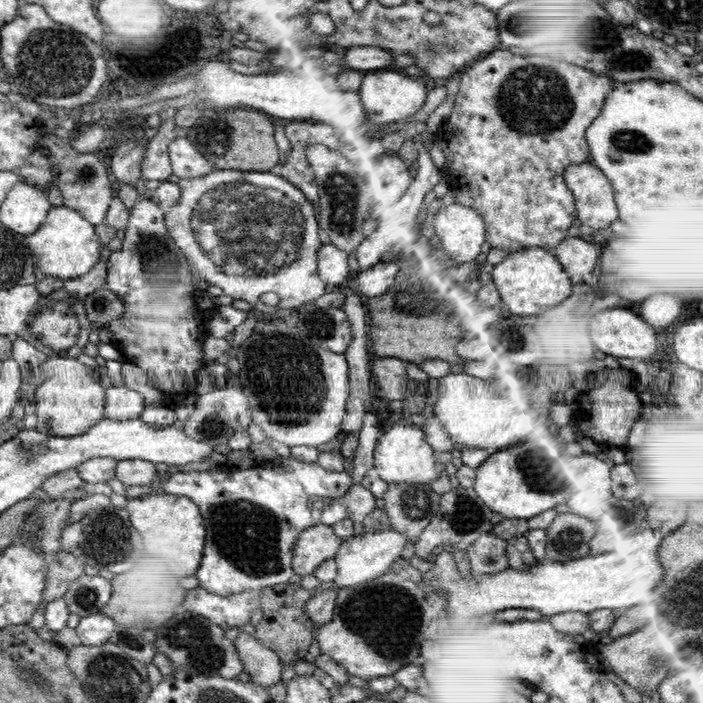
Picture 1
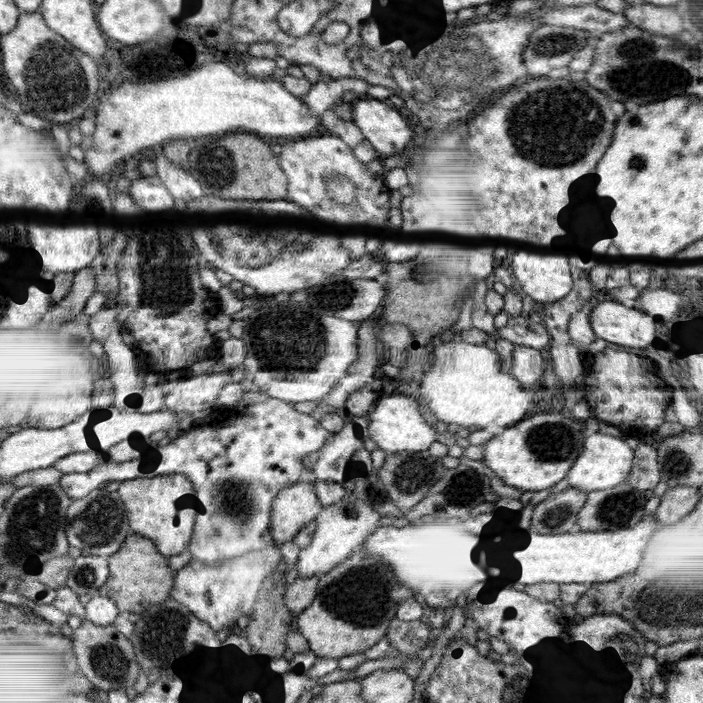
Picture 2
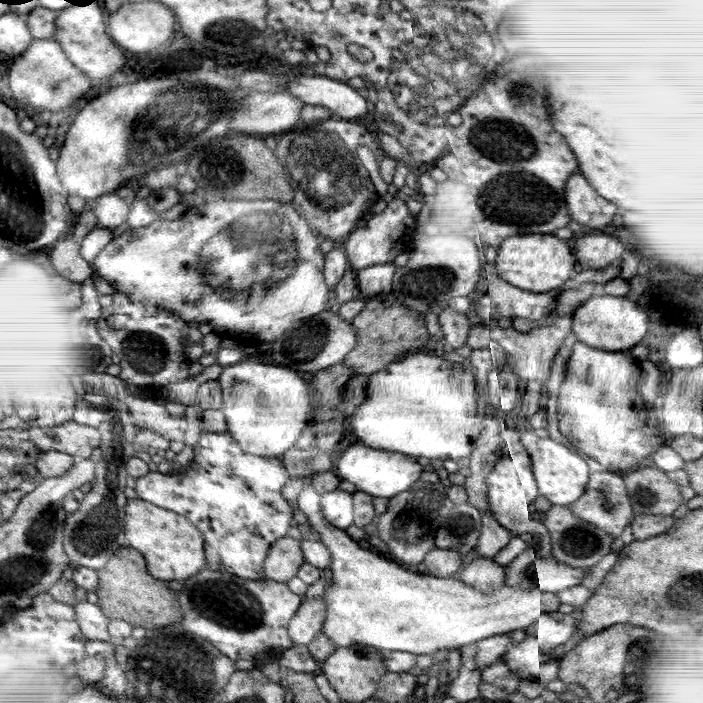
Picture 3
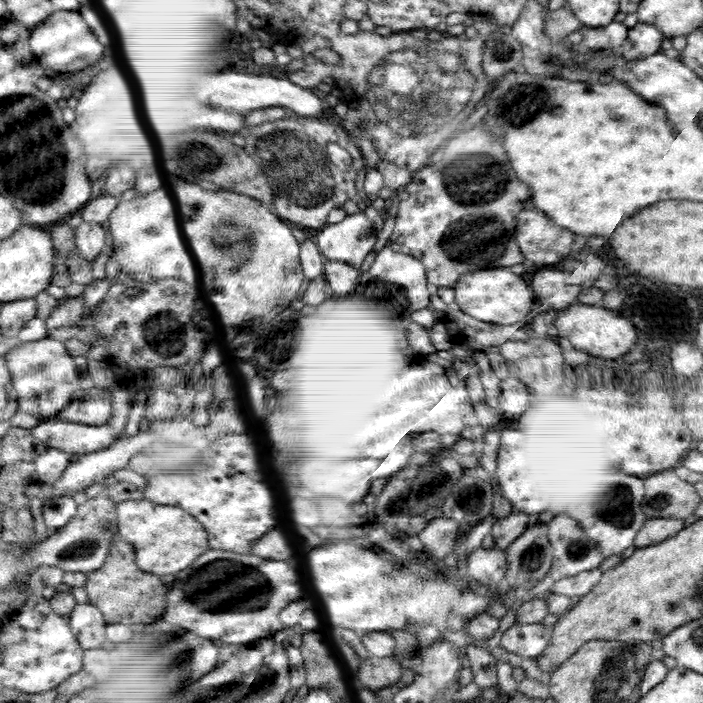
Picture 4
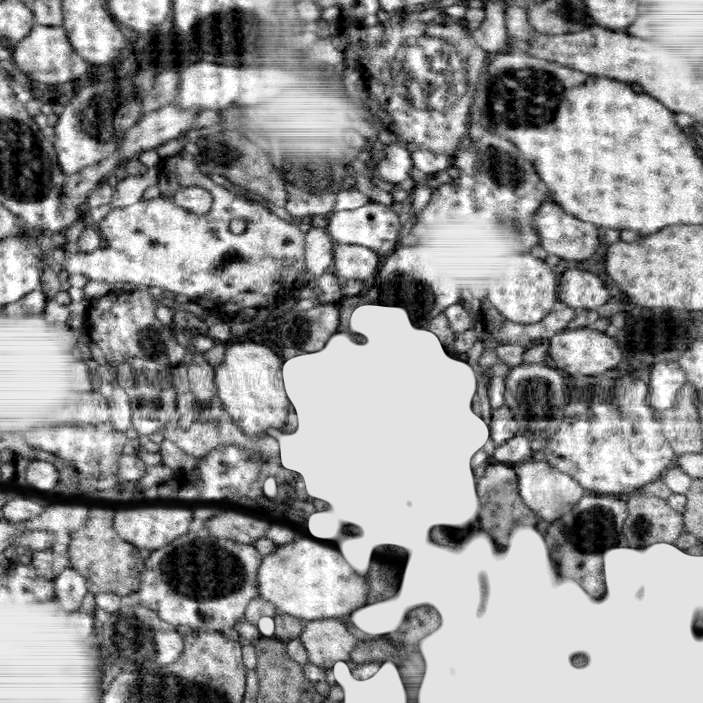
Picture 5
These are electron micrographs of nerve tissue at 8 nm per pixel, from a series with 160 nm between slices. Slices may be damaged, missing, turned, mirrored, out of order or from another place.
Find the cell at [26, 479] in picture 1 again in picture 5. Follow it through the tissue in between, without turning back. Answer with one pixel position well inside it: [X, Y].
[94, 451]

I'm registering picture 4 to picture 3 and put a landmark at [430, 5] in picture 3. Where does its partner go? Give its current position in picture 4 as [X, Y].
[422, 43]

